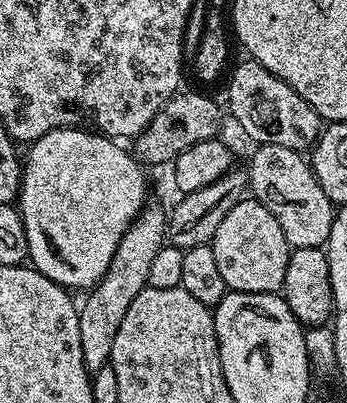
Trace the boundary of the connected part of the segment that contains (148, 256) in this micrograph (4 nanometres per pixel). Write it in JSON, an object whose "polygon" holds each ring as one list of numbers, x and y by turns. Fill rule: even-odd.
{"polygon":[[152,204,142,206,127,232,123,232,107,272,84,295,85,303,82,301,79,306,79,344,83,344,83,364,91,372,107,365,111,356,111,344,115,344,115,332,119,332,119,324,123,324,123,316,127,316,131,300,135,300,135,296,139,296,139,292,145,289,147,272,151,272,155,252,159,252,166,242,166,207]]}

